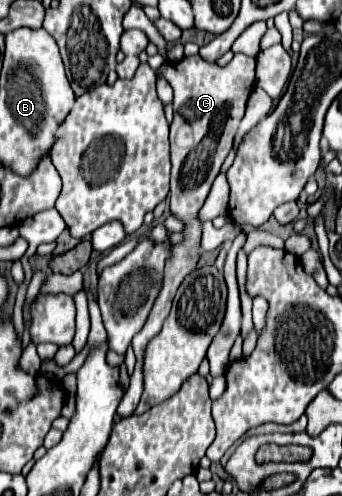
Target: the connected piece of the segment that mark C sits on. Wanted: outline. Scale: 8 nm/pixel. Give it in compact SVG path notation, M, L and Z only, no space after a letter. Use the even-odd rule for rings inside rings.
M234 54L232 62L228 66L218 66L204 62L200 56L188 56L180 62L168 62L158 72L170 82L174 88L174 120L170 124L170 144L172 144L172 186L170 186L170 210L174 216L184 220L186 224L186 238L180 246L172 246L172 256L166 262L164 272L164 284L160 290L160 296L154 302L154 308L144 324L144 328L134 336L132 348L136 354L136 368L130 376L130 388L124 394L118 416L130 418L140 402L142 396L142 354L146 352L146 346L158 330L162 330L162 322L170 314L172 300L176 296L176 290L186 274L190 274L196 268L196 262L200 258L200 220L196 218L198 210L202 208L210 186L214 178L220 172L222 162L226 160L228 152L232 150L232 140L238 130L240 120L244 118L246 100L254 88L256 76L256 60L246 54Z

